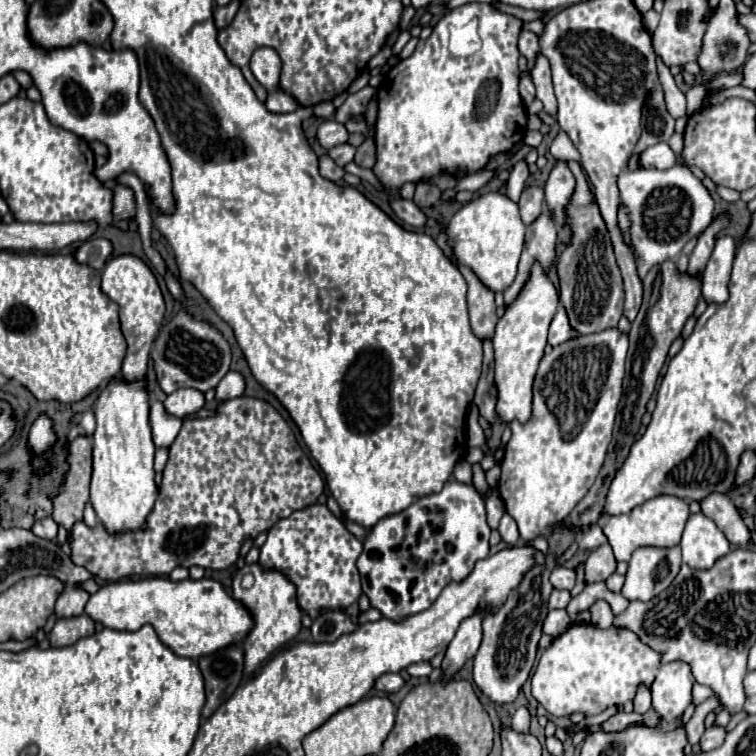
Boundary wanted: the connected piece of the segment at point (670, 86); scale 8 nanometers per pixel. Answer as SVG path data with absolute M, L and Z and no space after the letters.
M657 55L657 71L659 71L661 87L663 87L663 91L665 91L665 103L667 103L669 113L671 113L675 119L687 117L687 97L685 97L685 93L675 85L669 67L665 67L665 63L661 63L659 55Z

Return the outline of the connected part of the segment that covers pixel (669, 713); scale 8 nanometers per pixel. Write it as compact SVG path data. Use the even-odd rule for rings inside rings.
M673 661L661 665L661 671L657 673L657 679L651 687L653 709L657 711L657 715L667 721L683 715L683 711L691 703L693 683L695 679L687 663Z

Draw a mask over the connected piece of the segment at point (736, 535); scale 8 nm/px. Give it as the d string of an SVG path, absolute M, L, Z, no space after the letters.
M713 493L701 501L701 513L717 523L717 527L727 535L727 539L735 545L745 545L751 539L747 525L741 521L737 507L733 505L729 495Z

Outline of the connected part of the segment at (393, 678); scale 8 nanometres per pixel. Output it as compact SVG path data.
M385 673L377 679L375 683L375 689L377 691L385 691L385 693L393 693L393 691L399 691L401 685L403 685L403 677L399 673Z

